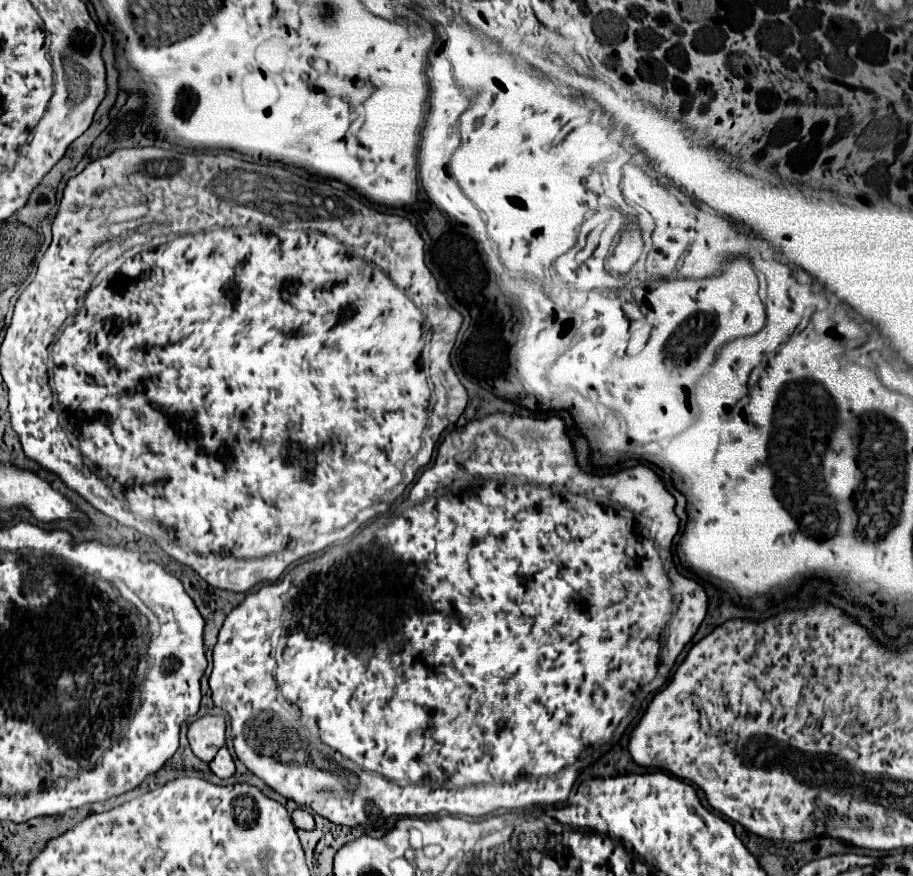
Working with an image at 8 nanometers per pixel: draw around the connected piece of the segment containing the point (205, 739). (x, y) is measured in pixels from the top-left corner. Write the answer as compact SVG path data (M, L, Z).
M204 715L192 721L188 729L188 741L194 755L210 763L216 757L218 749L224 747L224 741L226 741L224 729L226 729L224 717L220 715Z

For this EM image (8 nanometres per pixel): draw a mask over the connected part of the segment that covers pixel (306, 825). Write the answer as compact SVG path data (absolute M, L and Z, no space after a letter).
M296 809L294 813L292 813L292 821L294 821L294 825L298 827L298 829L314 829L314 817L312 817L312 813L308 813L306 809Z

